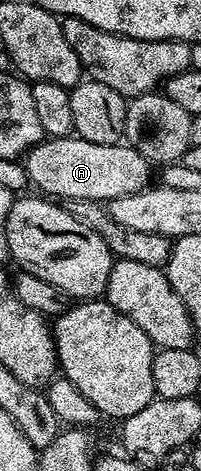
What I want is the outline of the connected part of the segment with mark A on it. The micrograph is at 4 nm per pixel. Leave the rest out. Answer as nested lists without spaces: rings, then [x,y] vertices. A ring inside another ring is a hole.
[[[77,135],[42,140],[26,154],[24,164],[29,184],[50,199],[92,199],[109,203],[120,195],[135,193],[151,184],[151,162],[139,157],[129,145],[88,143],[88,139]]]

